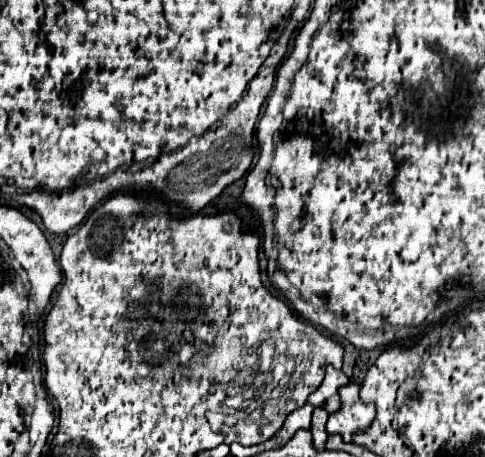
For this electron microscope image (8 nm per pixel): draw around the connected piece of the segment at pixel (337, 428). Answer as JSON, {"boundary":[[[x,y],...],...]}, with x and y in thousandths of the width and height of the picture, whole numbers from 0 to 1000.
{"boundary":[[[718,838],[701,851],[701,895],[680,908],[672,943],[680,952],[701,947],[709,965],[726,965],[734,947],[755,943],[771,921],[771,886],[755,886],[738,869],[742,847],[734,838]]]}

